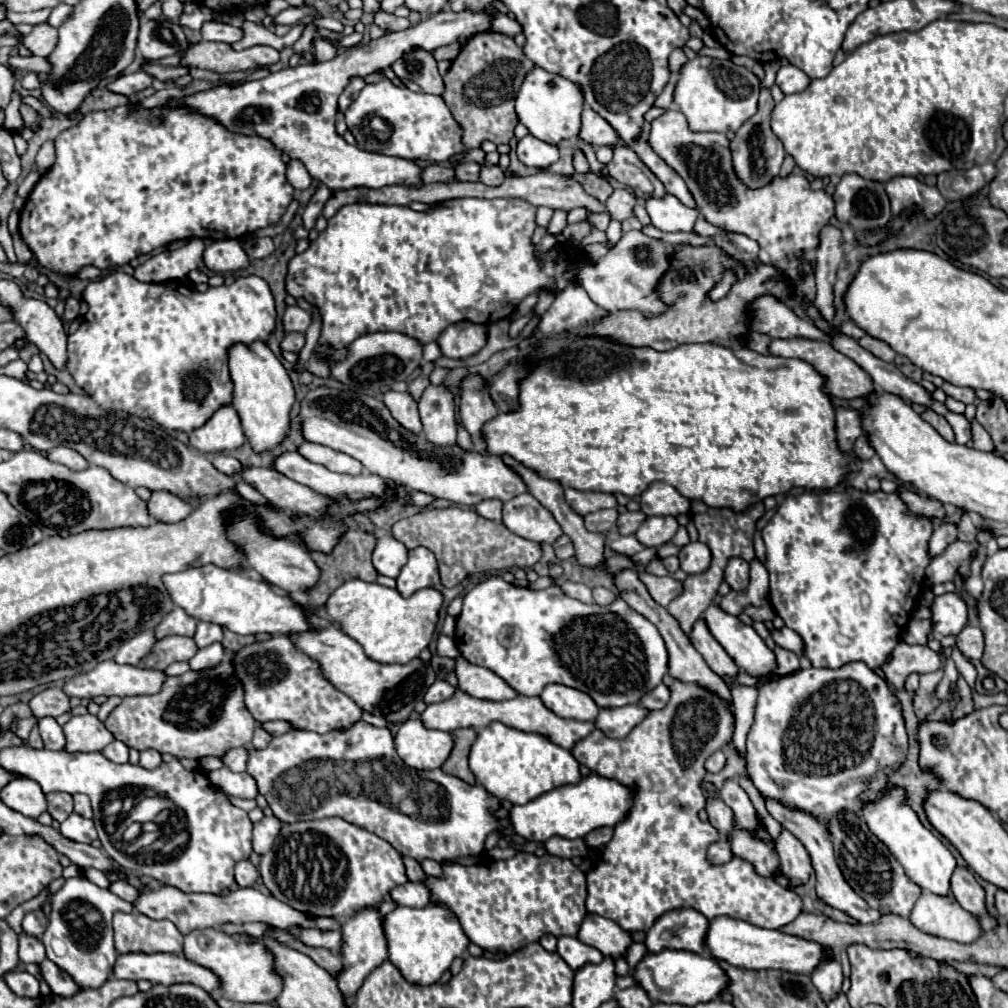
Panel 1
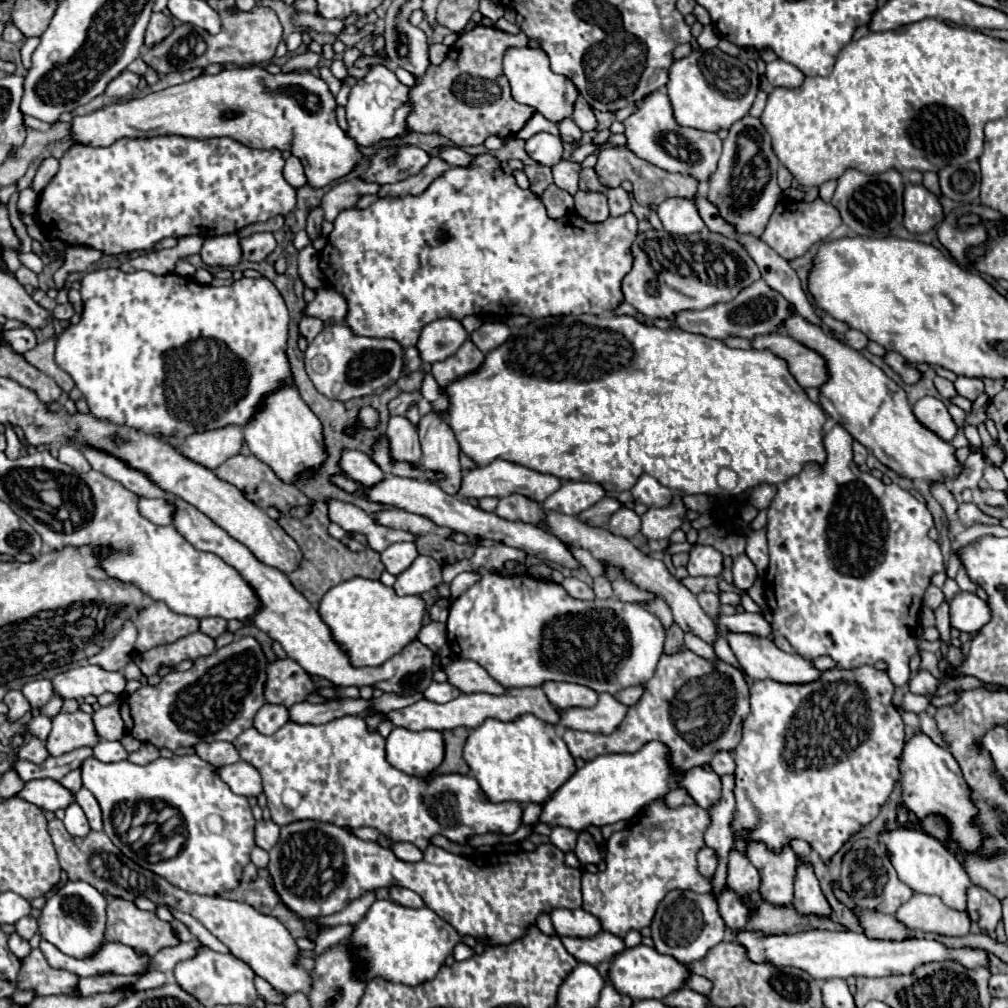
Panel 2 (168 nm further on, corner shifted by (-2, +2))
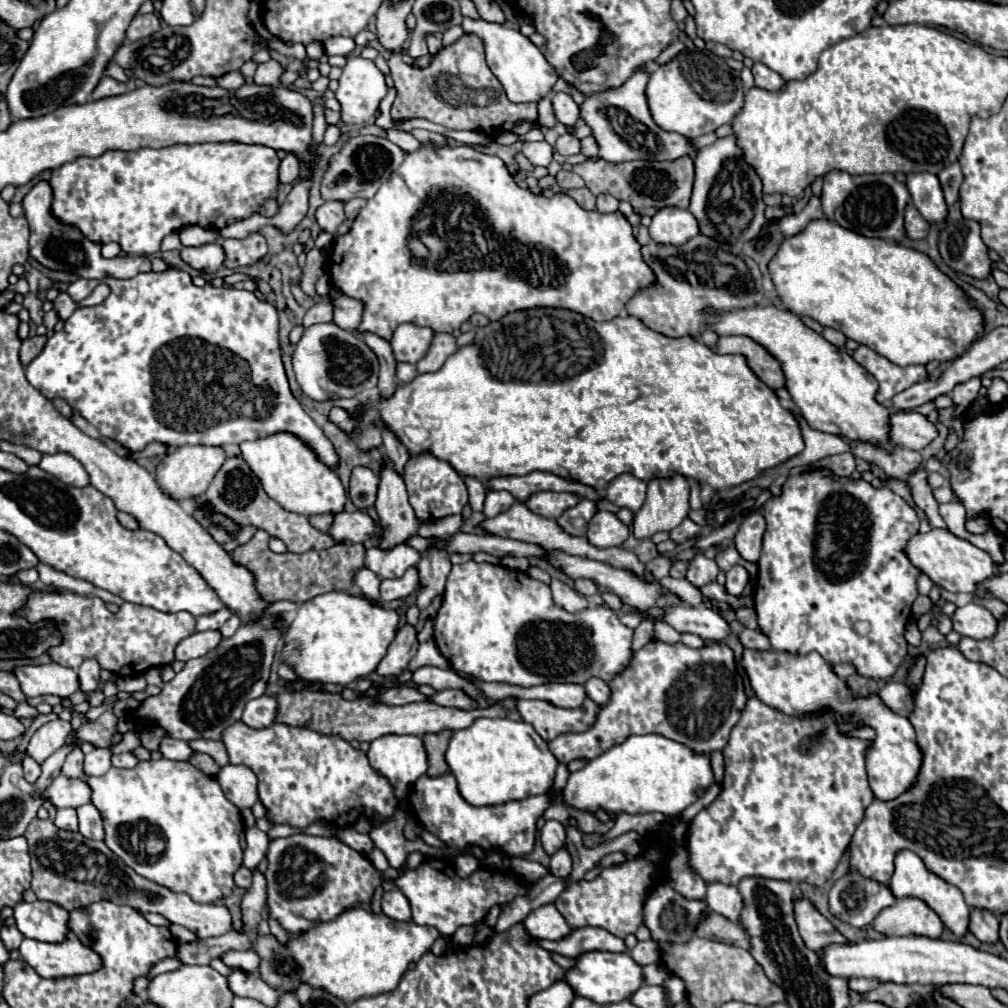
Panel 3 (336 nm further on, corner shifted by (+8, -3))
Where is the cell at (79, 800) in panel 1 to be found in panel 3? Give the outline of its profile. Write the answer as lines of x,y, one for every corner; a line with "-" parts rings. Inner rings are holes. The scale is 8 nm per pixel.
86,803
86,805
78,807
76,811
78,811
78,819
80,819
80,833
88,839
102,841
104,829
102,829
102,817
100,817
98,809
92,803

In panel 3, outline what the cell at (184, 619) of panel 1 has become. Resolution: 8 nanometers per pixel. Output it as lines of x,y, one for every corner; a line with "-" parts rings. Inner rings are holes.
36,591
30,595
28,605
18,611
28,621
36,623
40,619
54,619
58,629
64,633
64,643
52,647
48,655
64,667
78,669
84,659
98,659
102,669
114,671
120,677
134,677
136,673
144,673
150,667
170,665
174,661
176,645
194,633
196,619
186,613
160,613
146,605
122,603
118,613
110,613
102,599
98,597
82,597
74,593
54,593
54,591

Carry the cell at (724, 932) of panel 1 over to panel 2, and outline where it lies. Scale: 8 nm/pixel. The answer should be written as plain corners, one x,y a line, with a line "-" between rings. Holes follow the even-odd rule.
810,930
798,934
784,934
784,936
764,936
762,932
742,932
736,934
736,942
744,944
748,958
752,962
768,960
776,966
794,966
810,976
820,980
830,978
882,978
894,974
912,974
916,968
930,964
930,962
958,962
964,968
990,968
988,952
980,948
948,948
938,940
930,940
924,936
904,938
904,940
880,940
868,938
856,932
834,932
834,930

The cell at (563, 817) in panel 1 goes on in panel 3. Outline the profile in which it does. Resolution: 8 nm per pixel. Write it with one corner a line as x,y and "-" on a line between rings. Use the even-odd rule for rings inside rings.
632,735
624,743
588,761
584,769
570,773
562,789
562,803
588,813
596,813
598,809
608,815
618,815
620,811
630,815
660,811
666,817
678,817
706,793
712,783
714,775
706,755
696,755
686,745
662,735

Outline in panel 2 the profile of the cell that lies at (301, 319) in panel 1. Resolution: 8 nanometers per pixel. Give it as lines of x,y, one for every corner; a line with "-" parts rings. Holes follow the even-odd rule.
322,286
314,298
304,310
308,316
316,316
324,320
326,324
344,324
348,314
348,302
346,298
336,292
332,286

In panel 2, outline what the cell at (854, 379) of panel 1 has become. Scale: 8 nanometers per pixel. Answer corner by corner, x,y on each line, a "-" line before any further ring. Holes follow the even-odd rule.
770,332
764,336
752,338
752,348
758,350
770,350
778,358
786,360
790,374
796,378
796,382
802,388
808,386
820,386
828,378
828,372
824,368
824,360
820,354
812,352
810,348
804,348
790,336
784,336
782,332

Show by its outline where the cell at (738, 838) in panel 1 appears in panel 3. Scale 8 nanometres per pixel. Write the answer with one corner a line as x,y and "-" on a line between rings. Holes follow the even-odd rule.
708,885
708,893
706,893
706,901
708,907
732,921
736,921
740,917
742,911
742,895
738,891
736,885

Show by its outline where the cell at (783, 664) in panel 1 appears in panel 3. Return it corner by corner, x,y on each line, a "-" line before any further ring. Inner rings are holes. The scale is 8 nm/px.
744,629
740,635
740,643
748,649
760,649
760,651
772,651
772,645
768,641
768,637
762,631
750,631

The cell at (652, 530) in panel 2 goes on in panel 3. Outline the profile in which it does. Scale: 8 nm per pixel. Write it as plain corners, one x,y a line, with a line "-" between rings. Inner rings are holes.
682,475
648,481
646,503
634,515
634,537
650,539
658,531
678,527
690,511
688,495
690,487

